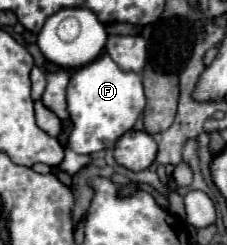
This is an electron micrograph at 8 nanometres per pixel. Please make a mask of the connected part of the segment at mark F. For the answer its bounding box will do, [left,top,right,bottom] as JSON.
[66,52,146,154]

